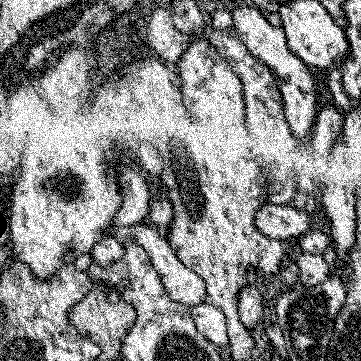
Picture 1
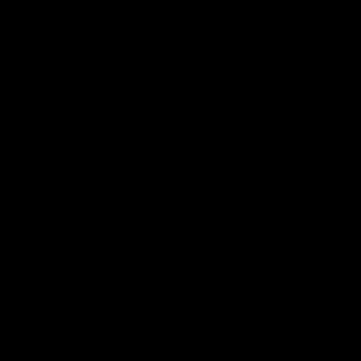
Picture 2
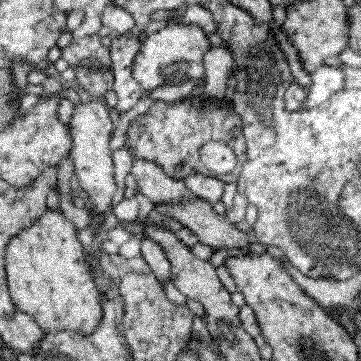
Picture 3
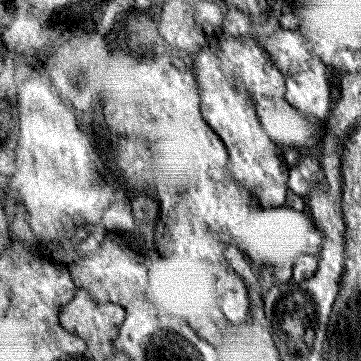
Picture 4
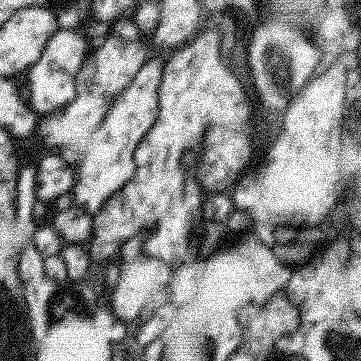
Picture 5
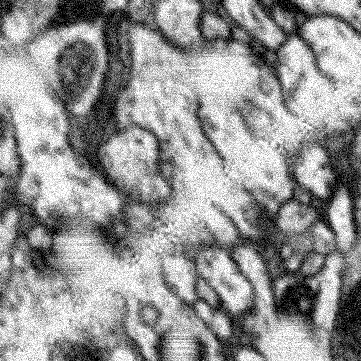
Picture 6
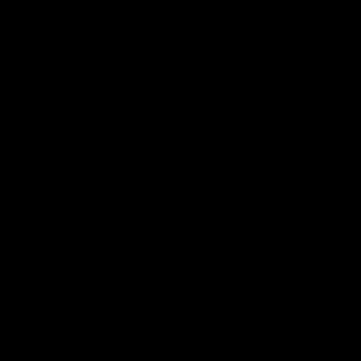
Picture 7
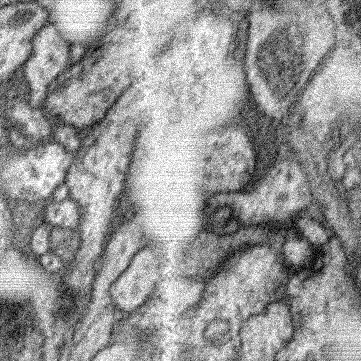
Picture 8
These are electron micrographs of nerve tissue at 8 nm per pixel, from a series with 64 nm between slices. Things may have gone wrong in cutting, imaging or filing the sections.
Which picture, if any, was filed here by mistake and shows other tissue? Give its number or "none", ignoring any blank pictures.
3

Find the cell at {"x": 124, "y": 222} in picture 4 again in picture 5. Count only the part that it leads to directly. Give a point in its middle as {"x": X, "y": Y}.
{"x": 240, "y": 222}

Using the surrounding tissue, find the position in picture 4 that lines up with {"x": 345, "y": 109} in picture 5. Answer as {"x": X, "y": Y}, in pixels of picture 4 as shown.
{"x": 15, "y": 109}

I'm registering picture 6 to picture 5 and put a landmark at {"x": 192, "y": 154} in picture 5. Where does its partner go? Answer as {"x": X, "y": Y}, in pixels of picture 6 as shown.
{"x": 162, "y": 161}

